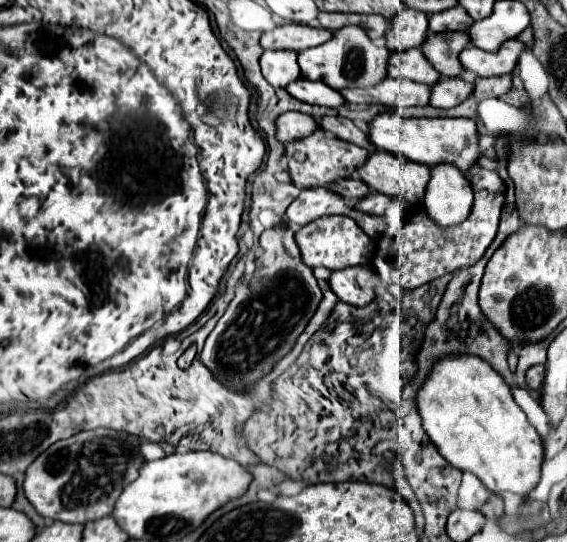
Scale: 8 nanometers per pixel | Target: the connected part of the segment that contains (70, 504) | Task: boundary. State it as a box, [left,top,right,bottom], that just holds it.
[23,427,145,525]

